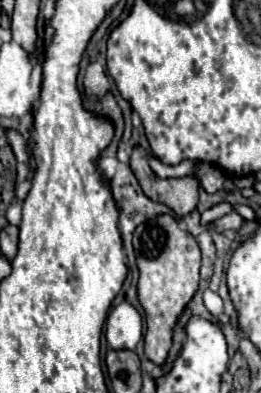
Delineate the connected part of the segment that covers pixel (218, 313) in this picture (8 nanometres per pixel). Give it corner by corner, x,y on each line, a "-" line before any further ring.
206,289
206,291
204,291
204,305
206,305
206,309
212,313
212,317
214,317
216,321
222,323
222,321
226,319
226,315
224,315
224,303
222,303
222,299
220,299
218,293

